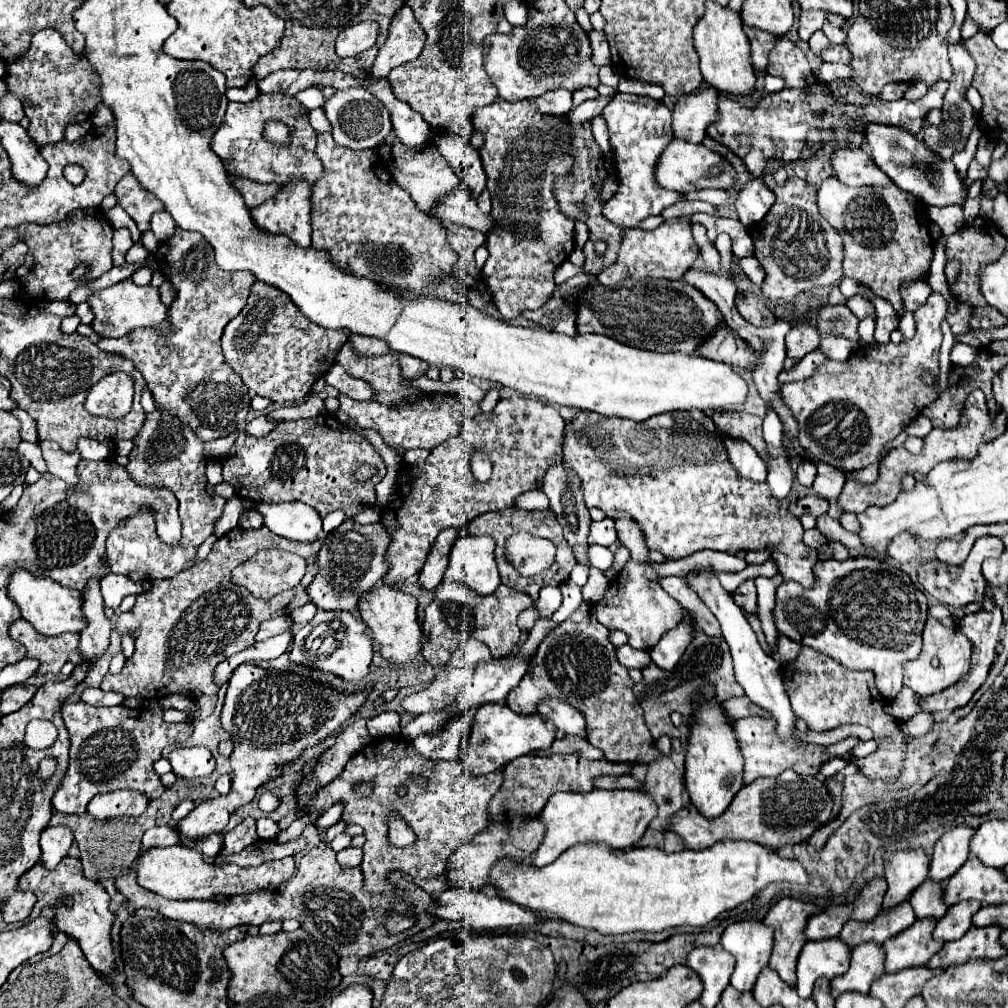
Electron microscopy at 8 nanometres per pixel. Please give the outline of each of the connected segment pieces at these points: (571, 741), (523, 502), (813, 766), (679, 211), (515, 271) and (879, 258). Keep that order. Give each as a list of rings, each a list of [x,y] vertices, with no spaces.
[[[563,736],[551,744],[549,750],[537,752],[539,756],[549,756],[549,754],[579,754],[587,760],[603,760],[603,752],[593,748],[583,736]]]
[[[541,489],[525,492],[525,494],[517,496],[515,508],[521,508],[521,510],[547,510],[547,496],[541,492]]]
[[[749,716],[743,720],[735,720],[735,734],[739,740],[739,748],[745,758],[745,784],[751,784],[759,776],[779,776],[783,770],[791,768],[801,776],[815,776],[819,774],[823,762],[827,762],[831,756],[823,752],[827,746],[819,744],[809,744],[803,742],[803,748],[799,744],[791,744],[789,740],[779,740],[775,736],[775,720],[773,718],[759,718],[759,716]]]
[[[680,201],[668,208],[666,208],[661,216],[665,220],[669,220],[676,217],[692,215],[694,213],[706,213],[712,216],[716,216],[715,206],[703,201]]]
[[[497,98],[495,104],[487,108],[475,108],[473,126],[483,130],[485,146],[479,150],[483,158],[483,166],[487,172],[487,188],[491,192],[493,202],[493,218],[503,224],[501,230],[493,230],[487,236],[487,250],[489,258],[481,270],[487,288],[491,290],[493,302],[503,318],[511,320],[519,316],[523,310],[537,310],[543,306],[555,290],[553,272],[557,266],[571,254],[573,250],[573,220],[567,218],[553,198],[553,180],[557,174],[567,176],[571,170],[571,156],[565,154],[569,148],[569,132],[573,124],[569,124],[563,116],[549,116],[541,114],[535,104],[529,100],[507,102]]]
[[[827,178],[817,190],[817,206],[823,218],[837,228],[845,244],[843,270],[845,276],[861,280],[879,298],[893,304],[895,310],[903,310],[899,298],[899,284],[903,280],[913,280],[925,276],[931,266],[931,234],[929,220],[923,206],[915,196],[905,194],[891,182],[887,188],[861,186],[851,188],[837,178]]]

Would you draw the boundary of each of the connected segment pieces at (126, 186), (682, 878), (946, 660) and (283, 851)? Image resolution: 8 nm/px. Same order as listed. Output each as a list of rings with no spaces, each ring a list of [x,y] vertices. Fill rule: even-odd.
[[[131,172],[119,180],[115,188],[115,196],[117,196],[117,202],[125,208],[125,212],[135,220],[141,234],[151,228],[149,226],[151,216],[163,210],[163,204],[159,204],[159,200],[151,192],[145,192]]]
[[[723,840],[705,850],[673,854],[659,848],[619,852],[605,844],[577,844],[547,868],[503,860],[491,870],[491,886],[501,898],[601,934],[705,926],[721,912],[751,900],[771,882],[807,884],[807,874],[797,860],[779,858],[771,848],[739,840]]]
[[[927,618],[925,630],[923,630],[923,648],[921,654],[907,662],[905,668],[905,676],[903,676],[903,684],[907,688],[911,688],[915,694],[919,696],[929,696],[935,692],[941,692],[945,688],[949,688],[951,684],[955,684],[957,680],[961,680],[967,672],[969,672],[969,658],[971,658],[971,642],[969,638],[957,628],[945,628],[941,626],[935,618]],[[937,658],[939,666],[933,666],[931,660]]]
[[[299,836],[293,842],[285,842],[285,844],[279,844],[275,840],[255,840],[253,844],[243,848],[243,852],[229,854],[229,856],[217,856],[215,864],[217,866],[219,864],[259,866],[259,864],[269,862],[269,860],[277,860],[277,858],[285,858],[285,856],[291,856],[291,854],[299,854],[305,846],[307,846],[307,840],[303,836]]]

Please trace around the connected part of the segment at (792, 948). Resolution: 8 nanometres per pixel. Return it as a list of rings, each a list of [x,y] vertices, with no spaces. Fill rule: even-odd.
[[[781,898],[775,902],[763,922],[767,926],[775,928],[775,946],[769,960],[769,966],[777,970],[777,974],[789,984],[795,986],[795,964],[797,956],[807,942],[803,936],[803,928],[807,926],[807,920],[811,914],[817,914],[819,906],[807,904],[795,898]]]

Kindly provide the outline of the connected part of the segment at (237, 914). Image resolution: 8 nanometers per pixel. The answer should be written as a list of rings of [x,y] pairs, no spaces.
[[[319,828],[319,838],[321,844],[313,850],[309,850],[299,864],[299,874],[295,874],[281,890],[259,890],[259,892],[251,892],[251,894],[239,894],[239,896],[231,896],[231,900],[227,904],[217,904],[213,900],[169,900],[163,898],[155,892],[149,892],[145,888],[141,888],[135,882],[135,872],[133,870],[125,870],[115,878],[115,888],[129,900],[135,904],[135,908],[151,908],[161,912],[167,918],[173,920],[189,920],[193,924],[211,928],[211,930],[227,930],[239,924],[263,924],[267,920],[287,920],[287,918],[297,918],[301,922],[301,926],[315,936],[317,940],[325,942],[327,946],[331,946],[335,950],[337,956],[347,958],[347,956],[355,956],[355,958],[369,958],[377,952],[383,952],[395,944],[399,944],[401,940],[429,928],[437,918],[427,914],[425,910],[433,904],[431,896],[427,892],[423,892],[417,884],[413,884],[409,878],[405,878],[401,872],[391,872],[389,880],[395,886],[395,892],[399,892],[399,896],[403,896],[403,900],[413,900],[417,906],[417,918],[413,928],[399,932],[399,934],[389,934],[389,930],[385,928],[385,914],[391,908],[397,908],[397,904],[391,906],[387,896],[371,896],[369,892],[363,890],[363,872],[361,868],[343,868],[337,862],[337,854],[331,850],[329,844],[325,844],[325,834],[327,828]]]

